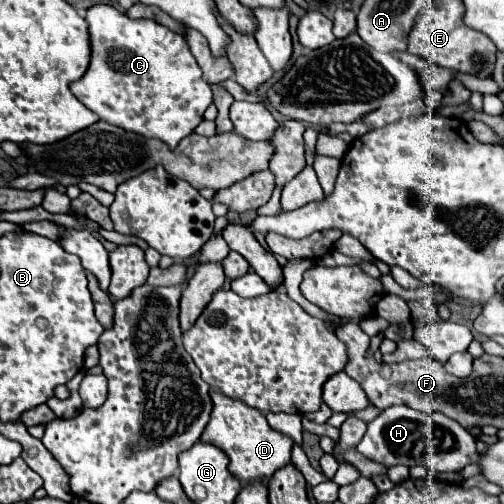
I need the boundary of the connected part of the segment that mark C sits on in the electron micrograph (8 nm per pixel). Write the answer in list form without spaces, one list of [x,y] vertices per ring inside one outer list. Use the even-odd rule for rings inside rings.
[[[95,4],[87,8],[85,20],[89,24],[91,62],[85,76],[69,86],[71,92],[89,110],[93,110],[99,120],[125,128],[127,132],[139,134],[143,138],[157,138],[169,148],[177,148],[181,138],[189,136],[199,126],[203,112],[213,102],[211,86],[201,80],[201,68],[195,56],[189,52],[183,36],[153,20],[133,20],[109,4]]]

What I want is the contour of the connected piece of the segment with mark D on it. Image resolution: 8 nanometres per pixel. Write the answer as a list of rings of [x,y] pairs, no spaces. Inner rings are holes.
[[[211,392],[213,400],[213,412],[211,420],[201,434],[199,442],[213,444],[221,448],[229,456],[229,472],[245,486],[251,482],[263,482],[267,484],[271,476],[279,470],[291,464],[291,446],[293,440],[277,430],[273,430],[265,414],[257,412],[255,408],[249,408],[247,404],[241,404],[237,400],[229,400],[227,396],[221,396],[219,392]]]

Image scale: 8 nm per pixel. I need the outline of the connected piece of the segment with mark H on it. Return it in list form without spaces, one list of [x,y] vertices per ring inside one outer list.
[[[407,406],[385,408],[373,422],[369,422],[363,440],[357,444],[357,452],[385,468],[395,464],[405,464],[409,468],[423,464],[435,474],[457,472],[477,456],[475,438],[461,424],[441,412],[425,414]]]

